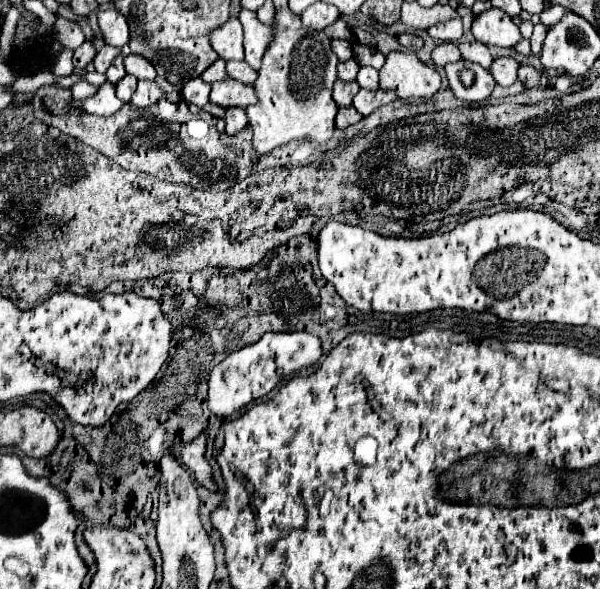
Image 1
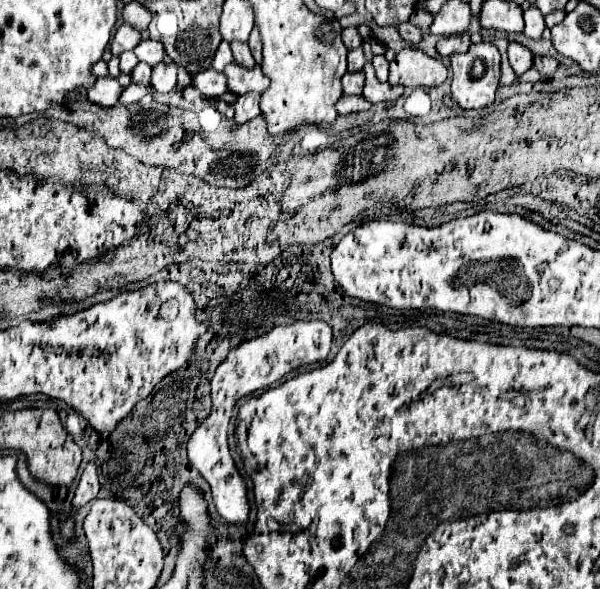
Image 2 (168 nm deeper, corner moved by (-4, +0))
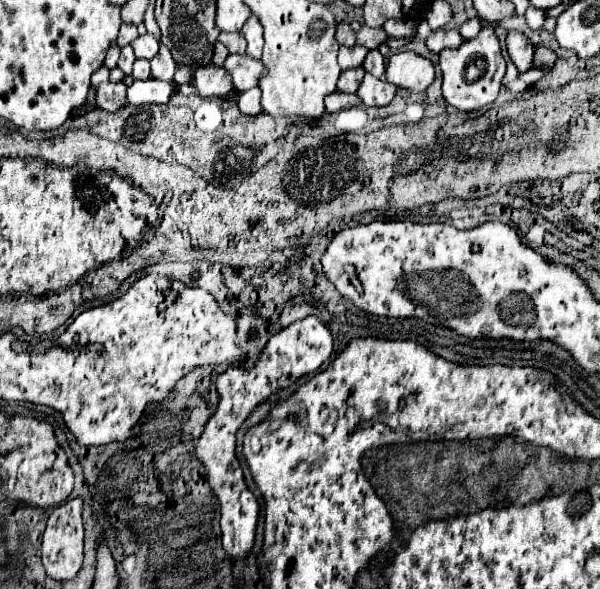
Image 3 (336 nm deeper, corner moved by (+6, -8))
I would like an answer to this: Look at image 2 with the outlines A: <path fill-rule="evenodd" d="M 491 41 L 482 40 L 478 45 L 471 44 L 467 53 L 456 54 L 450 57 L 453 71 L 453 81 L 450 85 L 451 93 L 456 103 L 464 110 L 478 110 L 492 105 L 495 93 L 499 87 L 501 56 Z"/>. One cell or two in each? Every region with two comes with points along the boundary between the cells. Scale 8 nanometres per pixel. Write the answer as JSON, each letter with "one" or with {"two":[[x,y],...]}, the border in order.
{"A":"one"}

